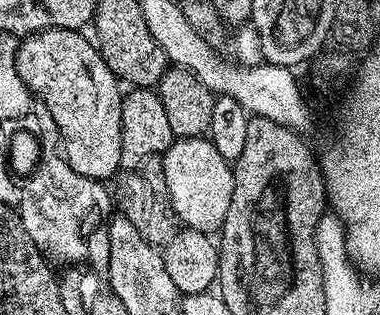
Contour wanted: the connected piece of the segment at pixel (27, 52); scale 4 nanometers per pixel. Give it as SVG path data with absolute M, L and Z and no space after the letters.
M43 29L23 38L16 47L16 70L26 83L28 92L35 95L54 115L62 142L62 156L78 175L86 175L95 181L107 182L122 166L122 85L106 67L99 48L84 38L83 32L74 29Z

